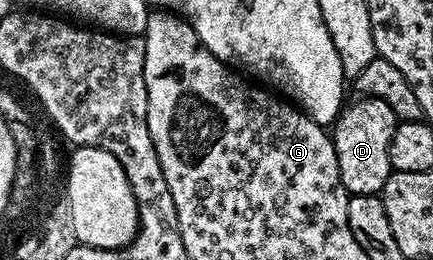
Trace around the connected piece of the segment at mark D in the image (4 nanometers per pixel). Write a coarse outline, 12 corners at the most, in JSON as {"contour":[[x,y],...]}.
{"contour":[[359,97],[333,124],[341,181],[379,195],[397,116]]}

